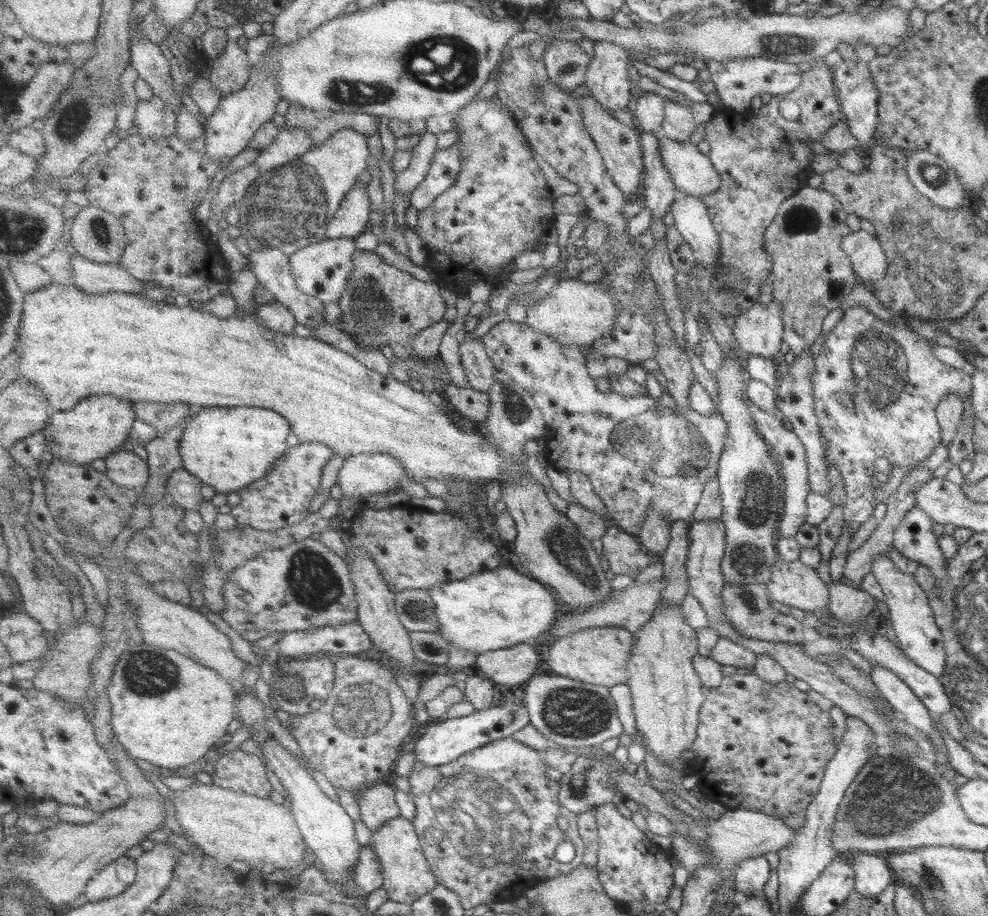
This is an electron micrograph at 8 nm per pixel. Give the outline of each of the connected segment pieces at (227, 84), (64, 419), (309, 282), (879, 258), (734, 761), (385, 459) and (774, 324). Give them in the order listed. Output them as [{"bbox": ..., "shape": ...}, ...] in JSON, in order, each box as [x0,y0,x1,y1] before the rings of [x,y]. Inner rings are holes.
[{"bbox":[210,41,253,98],"shape":[[[230,41],[223,57],[214,60],[210,79],[224,98],[240,92],[253,76],[251,60],[237,41]]]},{"bbox":[44,395,138,464],"shape":[[[110,395],[92,396],[68,411],[54,410],[53,417],[44,430],[49,442],[51,458],[80,464],[106,458],[123,448],[131,438],[131,432],[138,418],[134,403]]]},{"bbox":[290,237,357,302],"shape":[[[342,237],[305,245],[300,252],[293,253],[290,257],[292,276],[295,276],[298,287],[309,295],[317,296],[324,302],[339,302],[345,295],[349,282],[355,274],[355,254],[357,253],[355,239]]]},{"bbox":[841,229,887,285],"shape":[[[864,229],[843,236],[841,247],[849,256],[856,276],[868,285],[887,274],[887,258],[880,241]]]},{"bbox":[688,671,837,818],"shape":[[[750,671],[725,676],[719,687],[705,687],[705,691],[707,700],[702,710],[699,739],[691,746],[688,756],[691,756],[689,761],[696,756],[694,772],[700,778],[701,793],[707,801],[729,808],[760,811],[776,818],[804,812],[816,797],[825,768],[837,751],[829,711],[821,709],[794,684],[769,683]]]},{"bbox":[335,454,408,509],"shape":[[[391,454],[354,455],[344,462],[335,492],[350,497],[355,502],[352,508],[361,509],[366,494],[394,492],[408,476],[404,463]]]},{"bbox":[731,300,783,359],"shape":[[[774,300],[769,305],[756,301],[754,307],[746,308],[745,312],[734,318],[731,325],[739,348],[749,355],[769,359],[780,353],[783,340],[780,311],[781,304]]]}]

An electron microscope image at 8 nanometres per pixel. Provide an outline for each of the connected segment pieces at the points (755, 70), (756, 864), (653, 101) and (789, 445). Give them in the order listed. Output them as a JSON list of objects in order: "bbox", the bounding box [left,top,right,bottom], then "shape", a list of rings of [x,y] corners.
[{"bbox":[705,57,801,112],"shape":[[[768,57],[732,58],[726,62],[705,60],[710,70],[710,79],[722,98],[726,108],[734,108],[736,112],[745,112],[751,106],[754,97],[764,94],[788,95],[800,87],[801,70],[799,66],[791,63],[769,60]]]},{"bbox":[733,855,770,896],"shape":[[[764,855],[744,859],[735,871],[733,880],[739,896],[757,896],[763,894],[764,886],[770,876],[770,865]]]},{"bbox":[635,92,666,137],"shape":[[[647,92],[636,103],[635,120],[645,131],[655,132],[660,137],[666,137],[664,130],[666,121],[666,101],[656,92]]]},{"bbox":[747,397,811,538],"shape":[[[748,397],[747,405],[751,409],[751,415],[755,418],[755,427],[767,441],[771,453],[777,458],[781,475],[783,476],[783,496],[780,503],[780,520],[777,524],[777,538],[794,538],[800,530],[800,526],[806,523],[807,504],[806,499],[811,490],[808,480],[807,460],[805,459],[805,448],[801,440],[790,430],[784,427],[778,413],[764,412],[756,406]]]}]

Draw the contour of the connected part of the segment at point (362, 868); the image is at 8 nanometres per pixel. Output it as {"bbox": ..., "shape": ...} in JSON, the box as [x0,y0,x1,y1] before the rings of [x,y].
{"bbox":[355,843,386,894],"shape":[[[371,843],[363,847],[362,860],[357,866],[355,880],[370,894],[385,886],[386,872],[384,872],[383,861]]]}

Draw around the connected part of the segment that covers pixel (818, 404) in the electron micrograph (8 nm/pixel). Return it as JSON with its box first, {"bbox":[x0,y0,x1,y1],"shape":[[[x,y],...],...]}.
{"bbox":[811,305,972,536],"shape":[[[860,305],[848,307],[844,311],[842,320],[834,326],[834,329],[832,329],[830,333],[828,333],[824,342],[824,350],[816,356],[815,371],[811,376],[811,381],[813,382],[813,397],[815,398],[814,408],[815,415],[817,416],[817,423],[821,429],[823,438],[825,438],[825,442],[827,442],[827,458],[840,471],[845,484],[843,524],[847,528],[850,536],[854,536],[854,534],[856,534],[856,530],[860,528],[860,524],[864,524],[864,522],[868,522],[868,520],[870,520],[870,516],[873,516],[876,504],[880,502],[880,500],[877,500],[877,498],[873,495],[874,487],[870,483],[872,482],[872,477],[867,476],[864,473],[868,472],[868,470],[874,471],[874,460],[884,456],[884,458],[887,458],[891,464],[894,464],[894,466],[910,470],[914,468],[916,463],[925,461],[933,453],[936,446],[939,445],[939,442],[941,442],[941,428],[939,427],[939,422],[935,412],[938,403],[942,400],[942,397],[946,396],[949,392],[953,392],[958,398],[965,401],[969,398],[969,396],[971,396],[972,392],[971,376],[967,375],[964,370],[955,369],[952,365],[947,365],[946,363],[940,361],[936,355],[934,355],[933,349],[930,347],[930,341],[924,339],[913,330],[909,330],[906,327],[904,320],[900,317],[894,316],[892,322],[884,322],[884,320],[880,320],[880,318],[877,318],[874,314],[871,314],[867,309],[861,307]]]}

